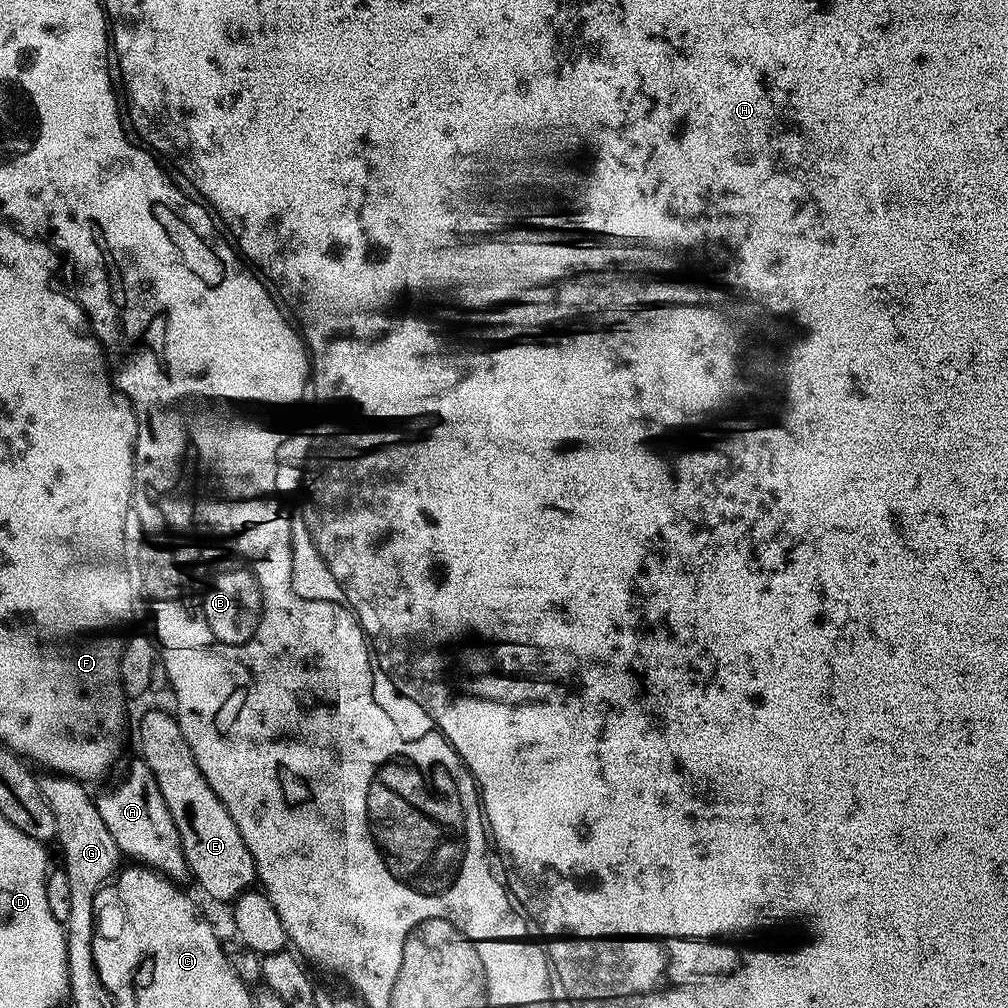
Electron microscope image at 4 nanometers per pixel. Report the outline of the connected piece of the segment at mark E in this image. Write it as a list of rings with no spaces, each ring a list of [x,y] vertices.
[[[171,711],[168,712],[148,712],[140,720],[140,752],[144,764],[150,766],[150,774],[154,774],[154,778],[158,784],[158,790],[162,792],[162,798],[166,800],[166,806],[170,810],[170,814],[174,818],[174,826],[178,826],[178,834],[180,835],[181,846],[184,848],[184,858],[188,863],[188,871],[191,879],[200,883],[200,888],[212,900],[221,900],[225,906],[231,905],[243,893],[249,891],[257,883],[256,863],[250,854],[250,850],[246,846],[246,842],[242,842],[242,834],[238,834],[238,826],[234,826],[234,818],[230,818],[230,810],[226,810],[226,806],[222,806],[222,802],[218,798],[218,794],[214,794],[214,790],[210,786],[210,782],[206,782],[206,778],[202,774],[202,770],[198,766],[198,762],[194,758],[194,754],[190,750],[190,746],[186,742],[186,738],[180,729],[180,723],[176,720],[175,715]]]

